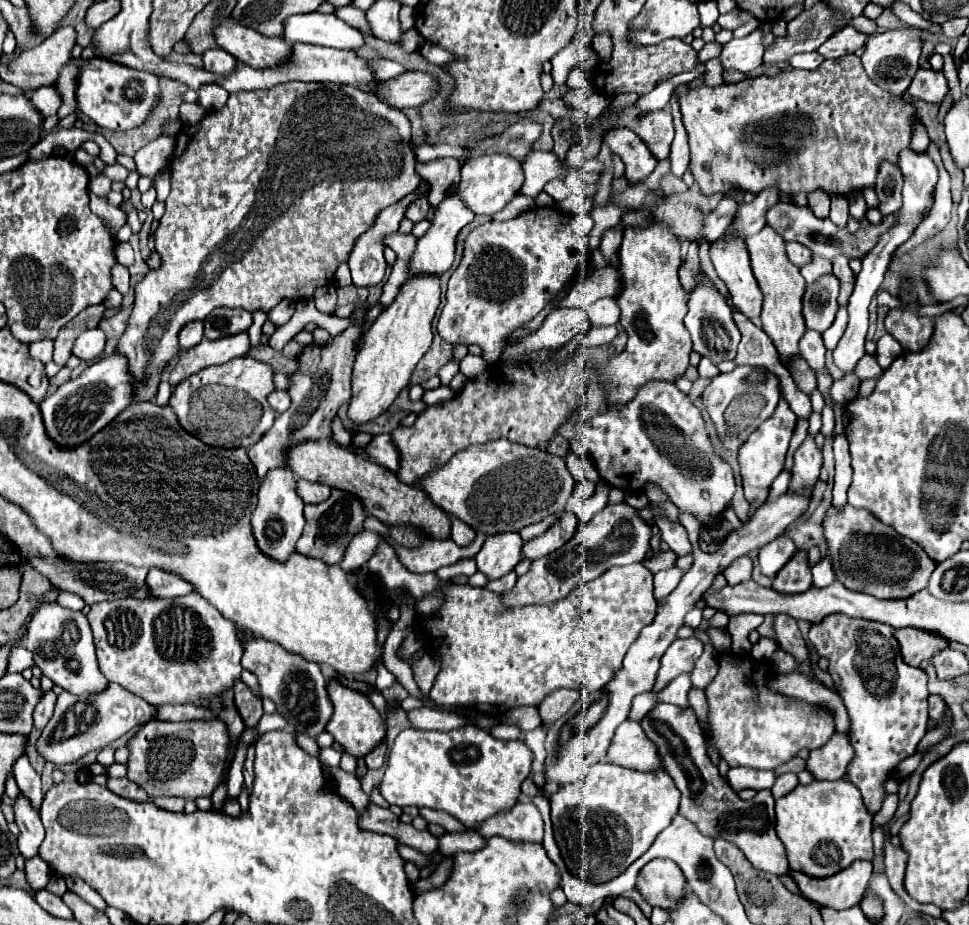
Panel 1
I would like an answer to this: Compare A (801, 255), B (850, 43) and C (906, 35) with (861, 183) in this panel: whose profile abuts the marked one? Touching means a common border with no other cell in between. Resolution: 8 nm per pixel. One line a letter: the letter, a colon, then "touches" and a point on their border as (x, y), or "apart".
A: apart
B: touches (839, 56)
C: touches (875, 83)

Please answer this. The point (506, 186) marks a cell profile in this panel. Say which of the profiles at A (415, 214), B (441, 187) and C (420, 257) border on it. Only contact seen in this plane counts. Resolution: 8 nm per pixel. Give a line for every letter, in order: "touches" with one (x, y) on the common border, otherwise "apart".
A: apart
B: touches (458, 180)
C: touches (463, 202)

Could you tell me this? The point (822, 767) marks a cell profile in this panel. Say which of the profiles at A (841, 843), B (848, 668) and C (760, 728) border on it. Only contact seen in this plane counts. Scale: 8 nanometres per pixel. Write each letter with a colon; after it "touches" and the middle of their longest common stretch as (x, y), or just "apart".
A: touches (828, 780)
B: touches (853, 752)
C: touches (823, 744)

